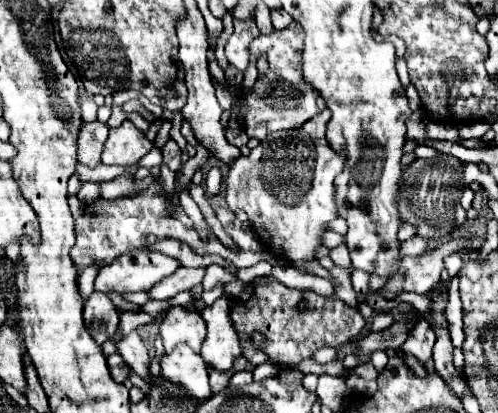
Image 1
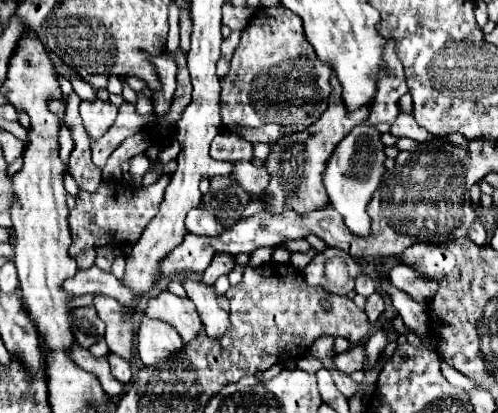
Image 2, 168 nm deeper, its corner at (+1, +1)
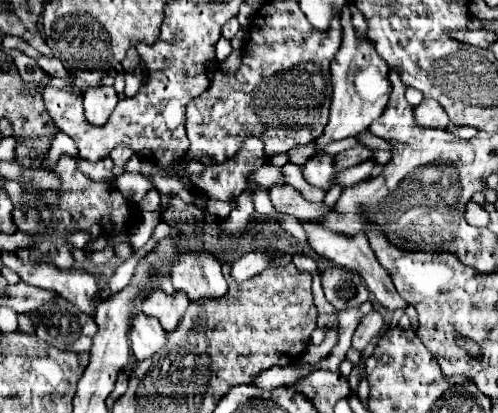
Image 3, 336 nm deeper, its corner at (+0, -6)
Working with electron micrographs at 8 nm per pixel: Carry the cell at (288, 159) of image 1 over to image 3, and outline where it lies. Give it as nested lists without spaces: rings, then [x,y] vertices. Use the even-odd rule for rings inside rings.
[[[344,10],[340,16],[342,22],[342,44],[336,54],[336,58],[330,64],[330,76],[332,76],[332,106],[330,106],[330,120],[324,128],[324,134],[314,142],[314,150],[322,152],[330,142],[342,140],[348,136],[356,136],[362,130],[368,130],[368,126],[382,116],[382,110],[388,104],[388,96],[392,92],[392,86],[388,82],[388,66],[386,62],[374,52],[374,46],[368,38],[358,38],[356,30],[350,22],[350,10]]]

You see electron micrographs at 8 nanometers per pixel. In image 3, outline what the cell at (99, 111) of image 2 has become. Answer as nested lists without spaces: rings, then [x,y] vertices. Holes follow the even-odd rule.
[[[96,86],[96,88],[88,88],[84,92],[84,114],[86,120],[94,126],[102,126],[106,124],[106,120],[110,118],[110,112],[114,110],[118,102],[118,96],[114,92],[114,88],[104,88],[104,86]]]

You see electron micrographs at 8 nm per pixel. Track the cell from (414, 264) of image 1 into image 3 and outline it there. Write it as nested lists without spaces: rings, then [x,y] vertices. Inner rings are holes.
[[[374,308],[370,314],[366,314],[362,318],[362,322],[358,324],[356,332],[354,332],[354,338],[352,338],[352,346],[358,348],[360,352],[364,352],[364,348],[374,342],[378,336],[382,334],[382,328],[380,328],[380,312]]]

